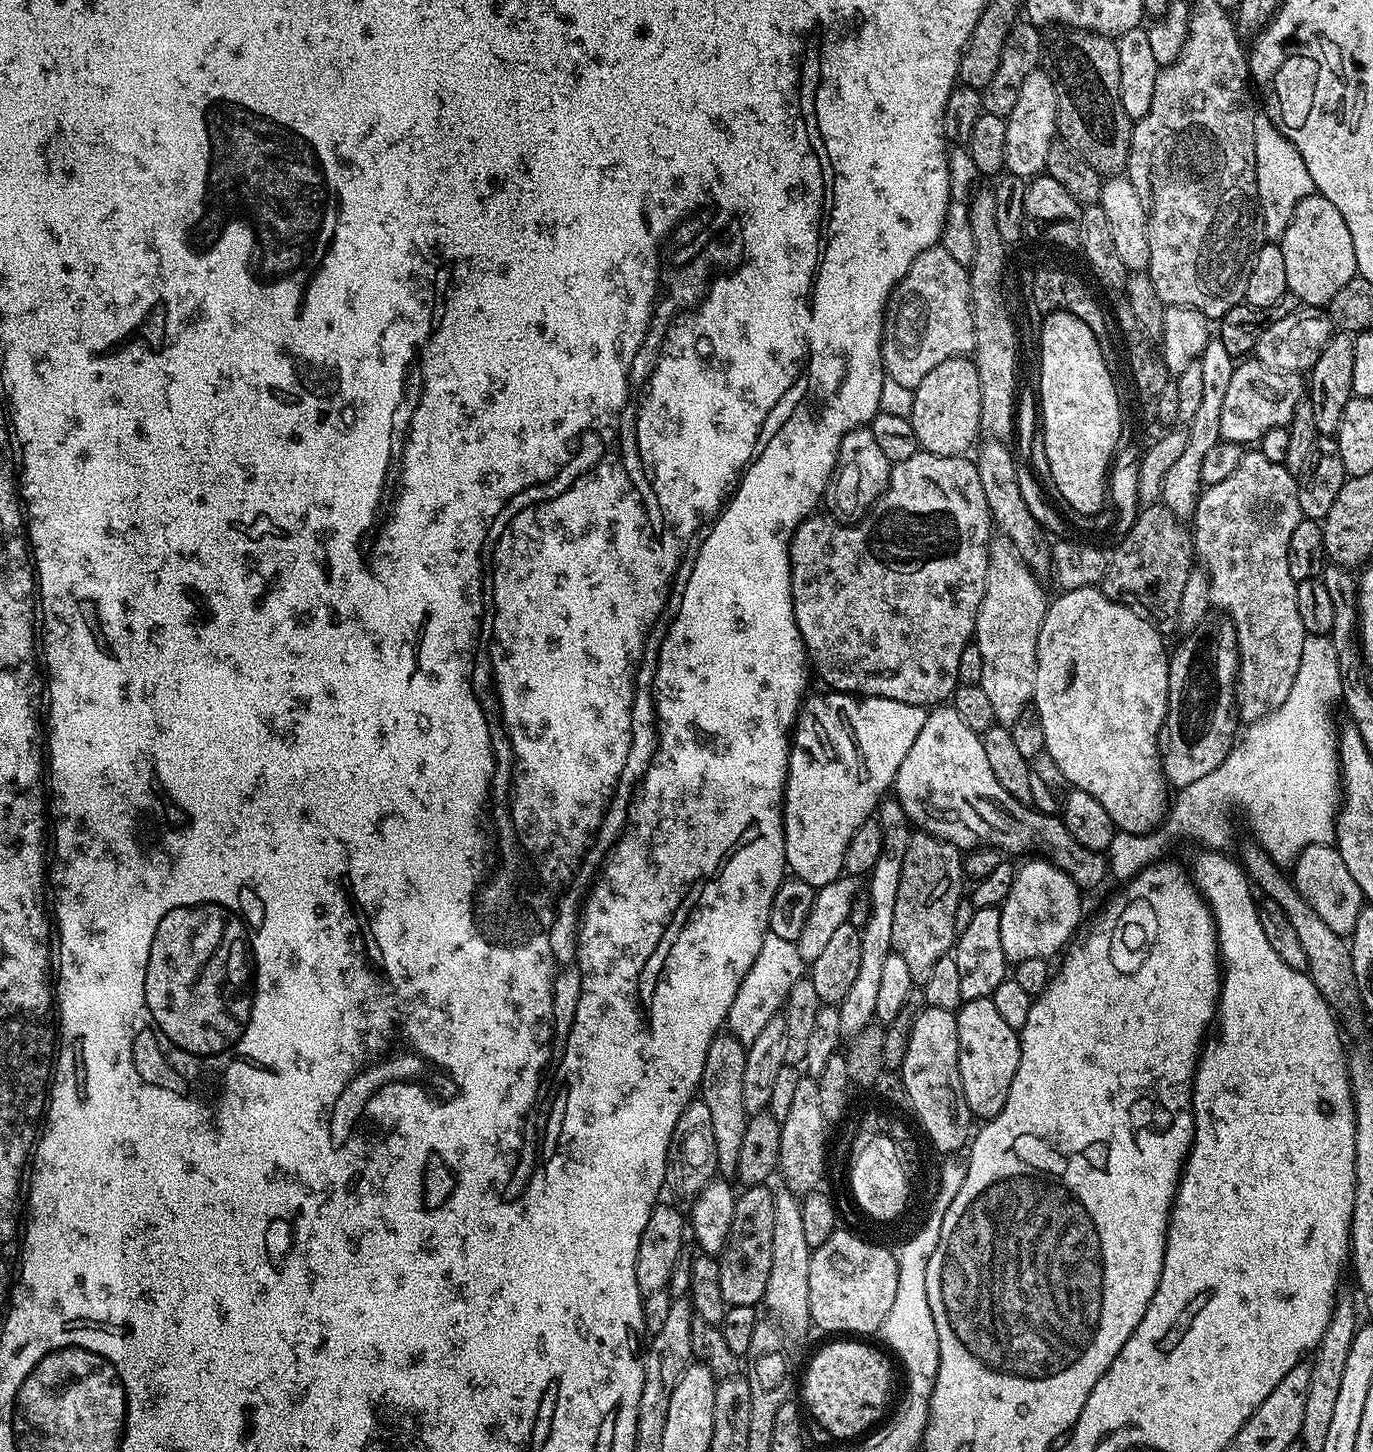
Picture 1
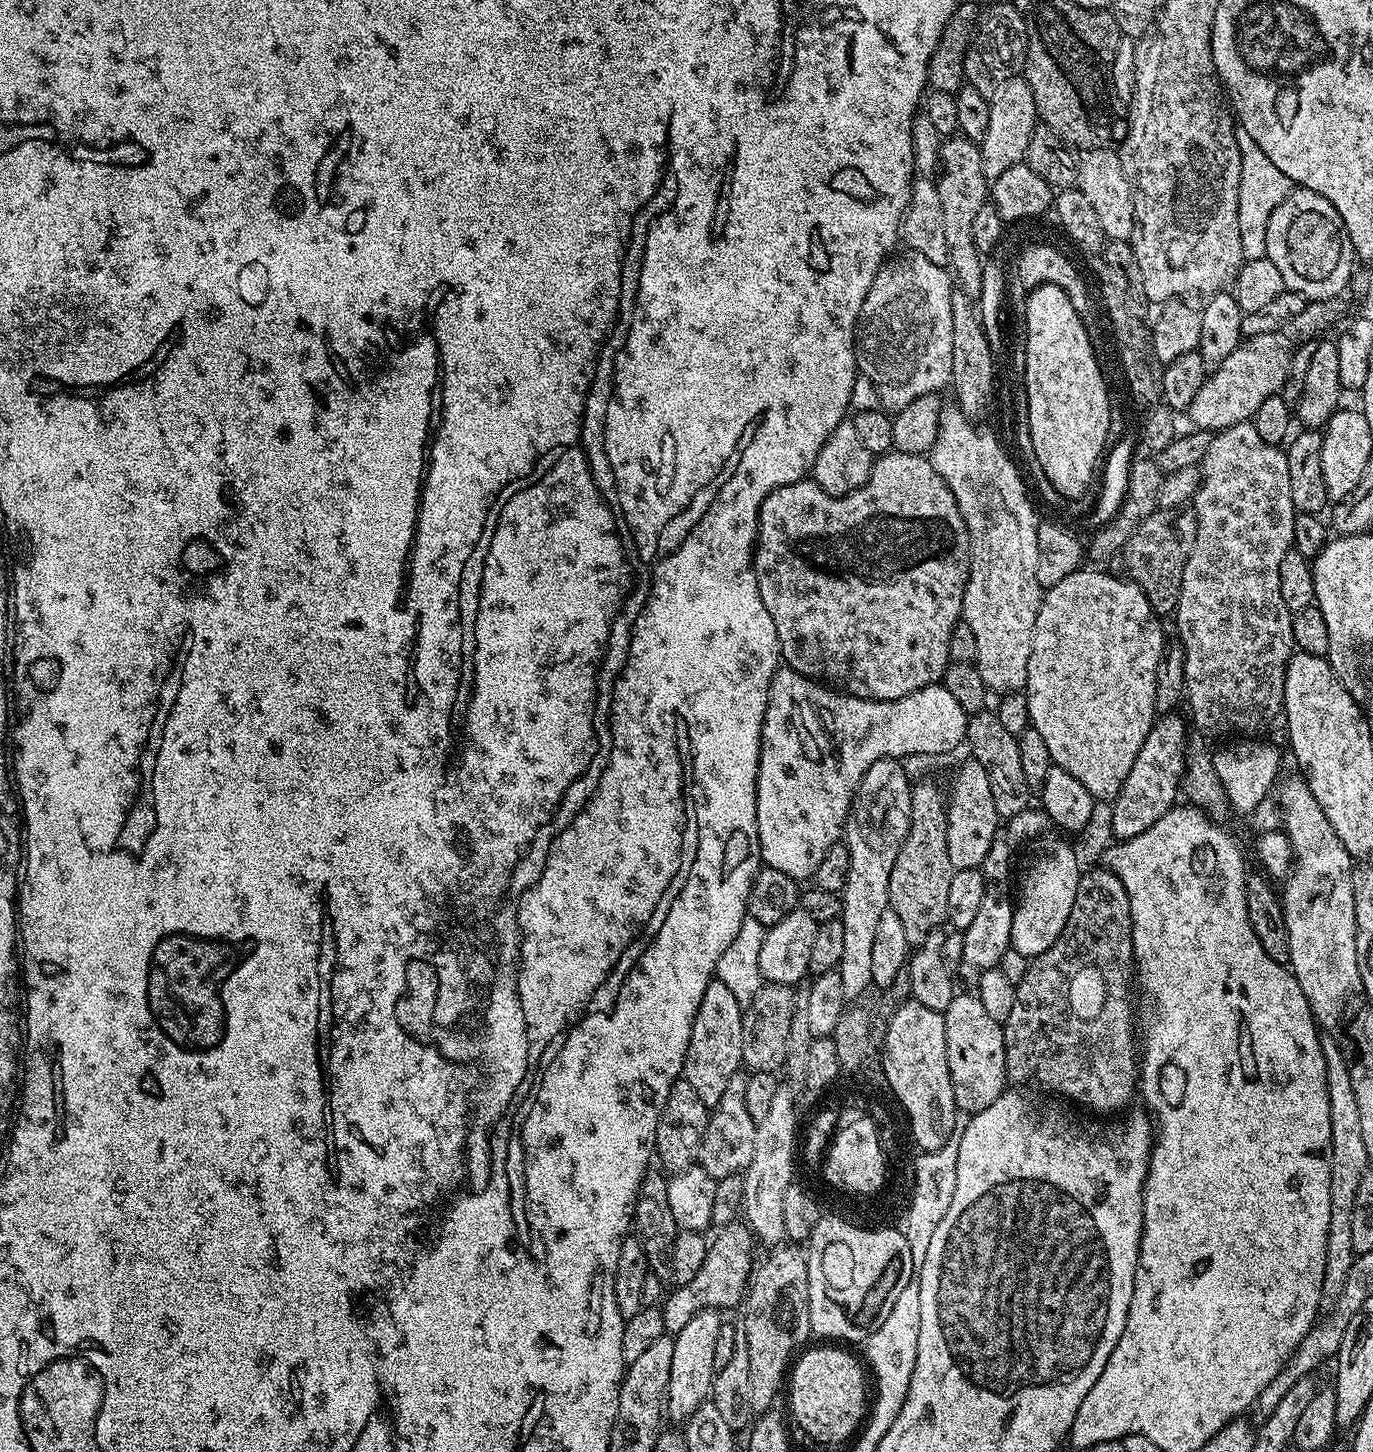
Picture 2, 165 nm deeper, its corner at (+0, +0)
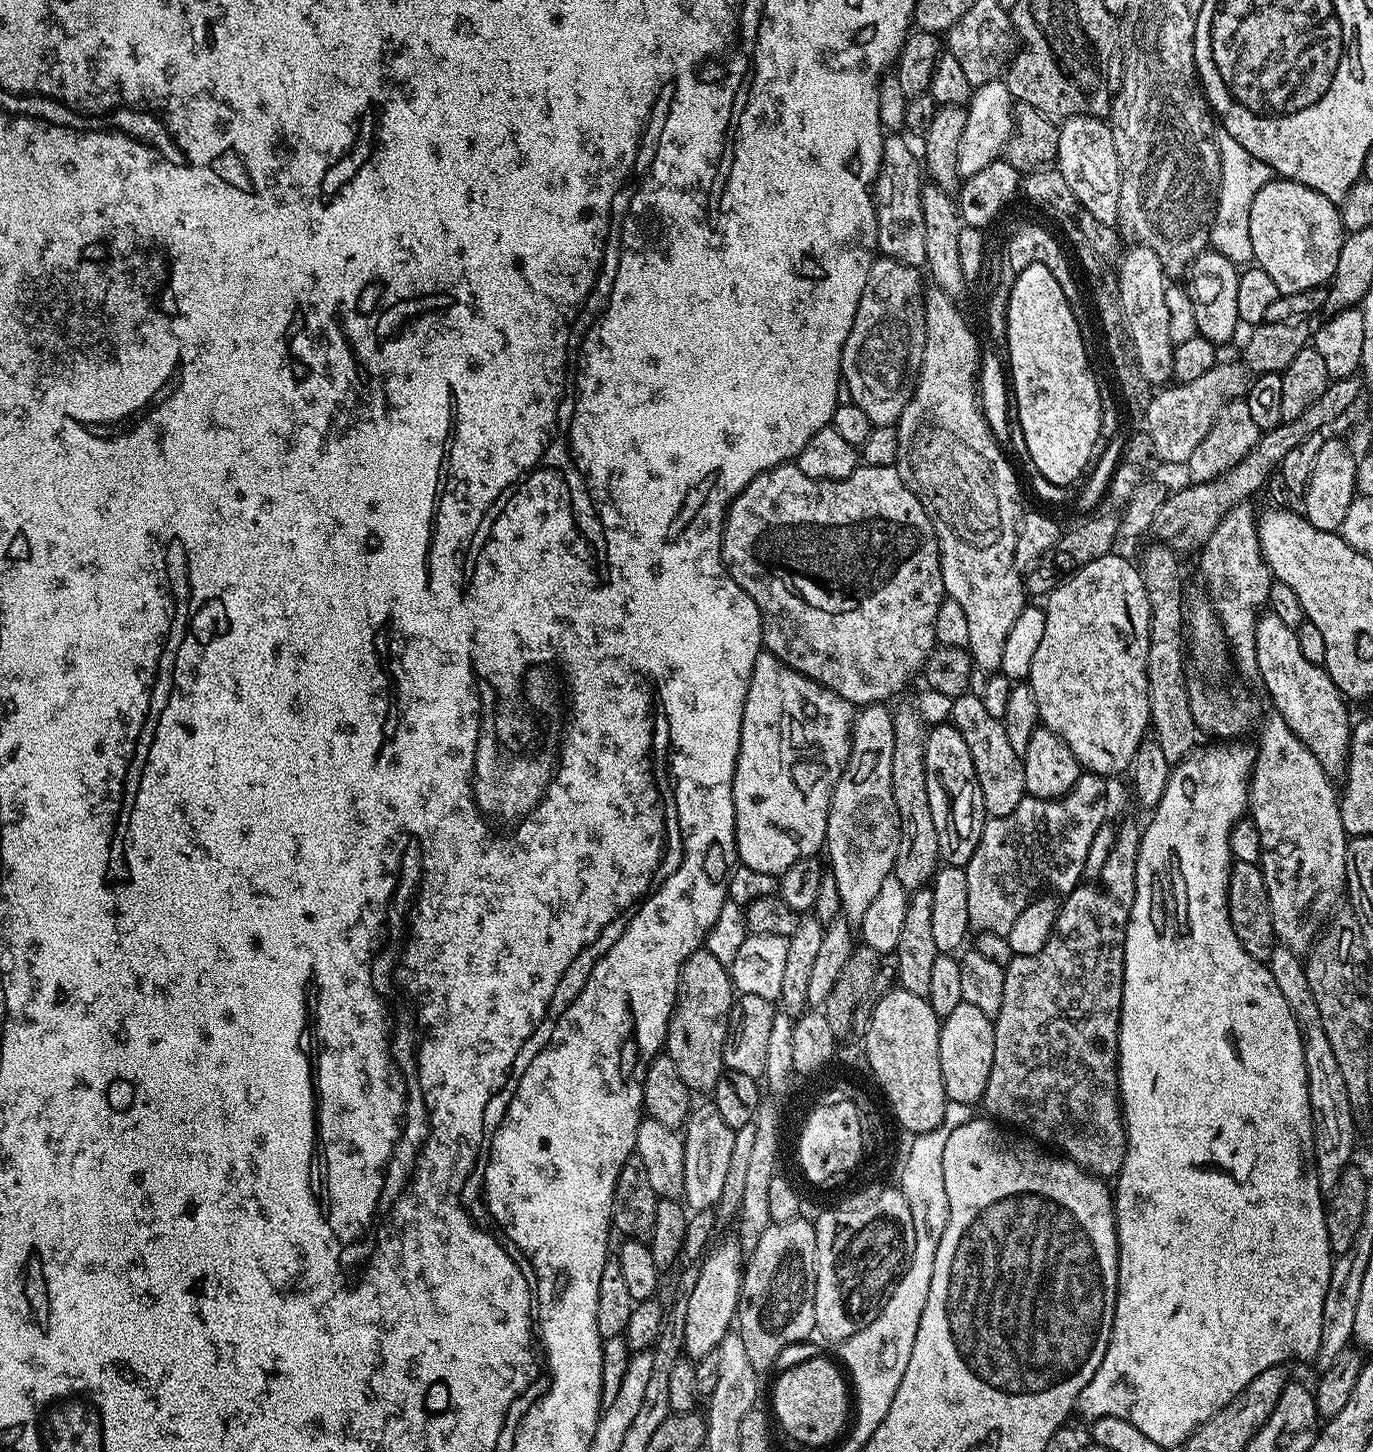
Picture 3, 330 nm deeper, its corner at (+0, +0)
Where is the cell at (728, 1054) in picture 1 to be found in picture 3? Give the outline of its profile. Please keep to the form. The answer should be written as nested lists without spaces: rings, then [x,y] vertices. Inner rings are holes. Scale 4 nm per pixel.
[[[700,947],[694,954],[690,954],[690,958],[686,958],[678,978],[676,1005],[668,1023],[666,1054],[670,1058],[674,1058],[674,1066],[678,1069],[678,1075],[682,1077],[682,1082],[686,1082],[686,1086],[693,1093],[711,1093],[718,1078],[726,1070],[724,1067],[724,1043],[728,1037],[728,1019],[732,1013],[733,999],[734,989],[729,969],[722,962],[718,962],[718,958],[714,958],[714,954],[710,954],[707,947]]]

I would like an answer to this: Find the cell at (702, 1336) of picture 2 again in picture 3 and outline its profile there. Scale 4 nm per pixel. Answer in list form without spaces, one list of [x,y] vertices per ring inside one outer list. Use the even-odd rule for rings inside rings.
[[[735,1239],[724,1240],[703,1257],[699,1265],[698,1283],[690,1295],[687,1307],[685,1344],[683,1355],[695,1362],[719,1348],[722,1338],[733,1327],[736,1307],[740,1301],[740,1277],[742,1275],[742,1253]]]

